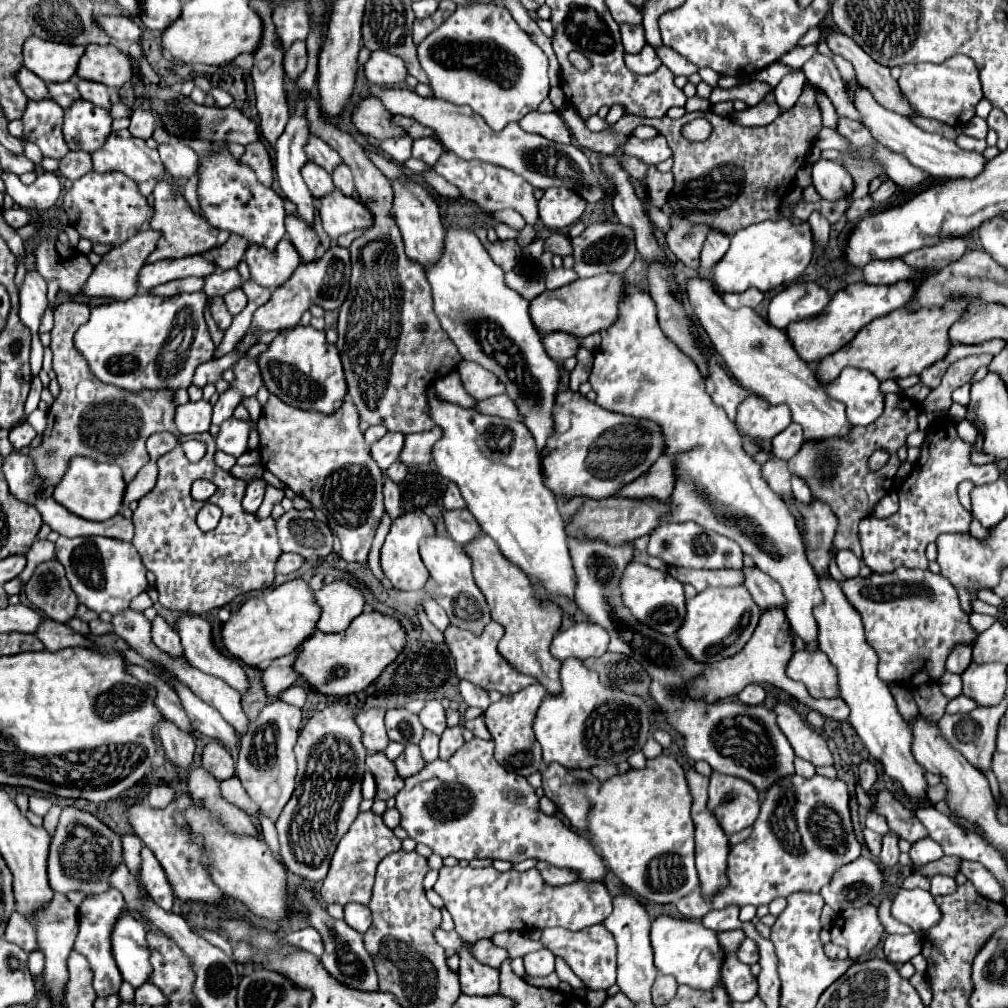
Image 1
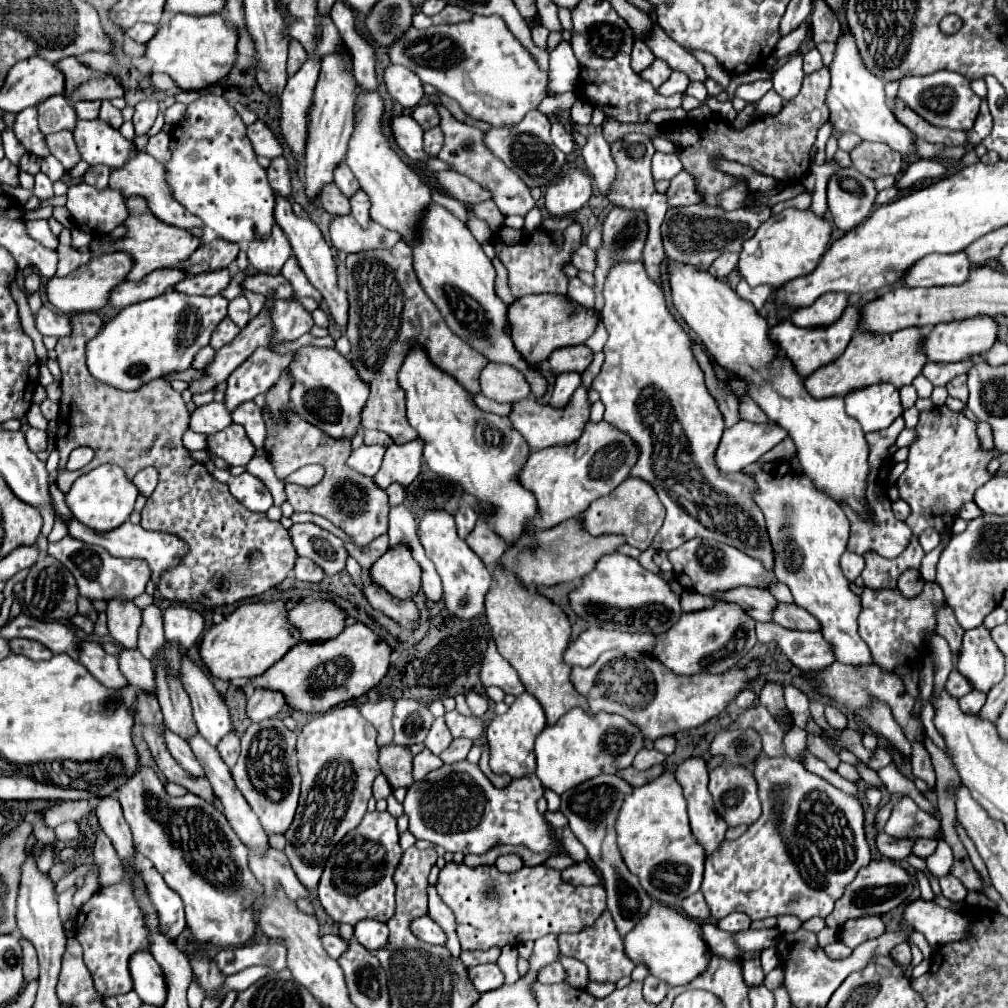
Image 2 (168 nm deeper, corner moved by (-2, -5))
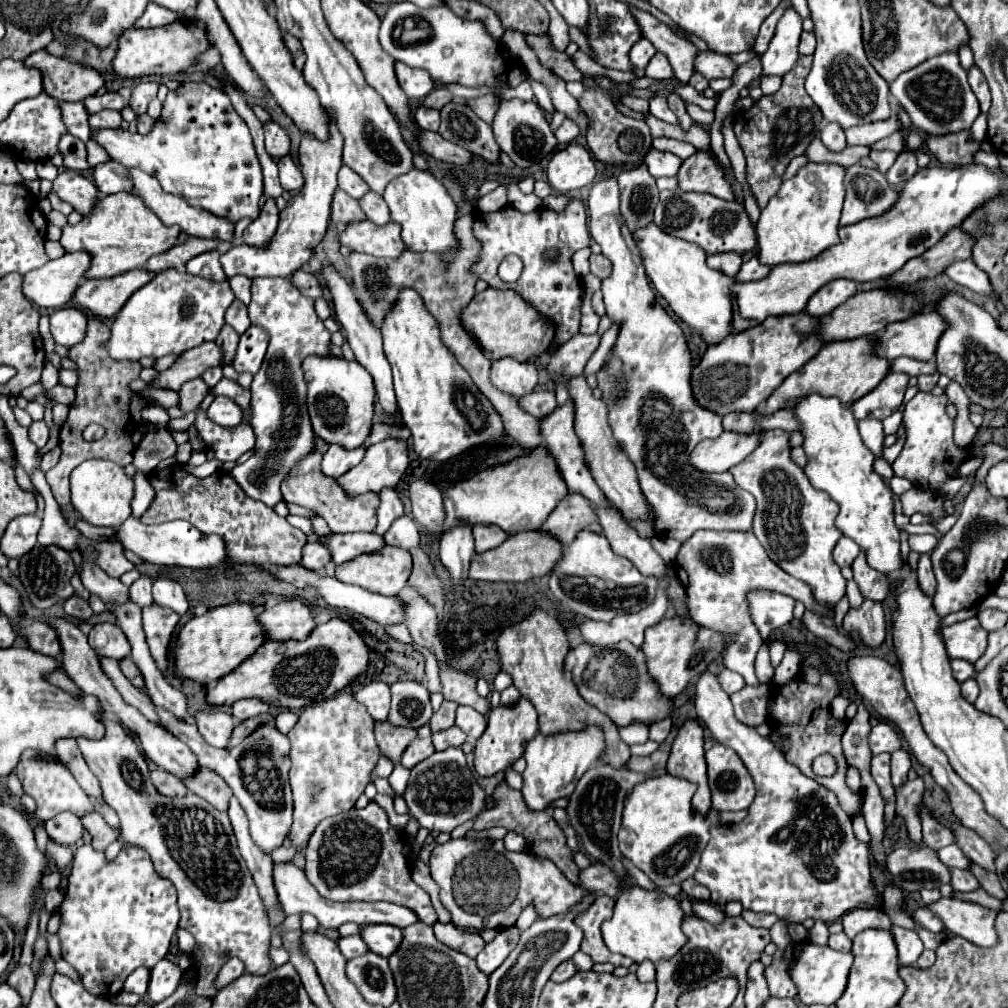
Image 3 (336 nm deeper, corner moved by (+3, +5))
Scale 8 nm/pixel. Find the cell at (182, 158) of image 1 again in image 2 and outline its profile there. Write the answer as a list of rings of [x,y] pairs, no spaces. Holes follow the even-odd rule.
[[[160,131],[158,135],[150,137],[144,151],[156,159],[164,159],[164,155],[168,155],[168,133]]]

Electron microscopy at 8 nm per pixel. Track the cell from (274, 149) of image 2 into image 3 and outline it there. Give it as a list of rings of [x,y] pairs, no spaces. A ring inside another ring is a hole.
[[[275,121],[263,123],[263,131],[265,131],[265,147],[271,157],[277,159],[289,153],[289,137]]]

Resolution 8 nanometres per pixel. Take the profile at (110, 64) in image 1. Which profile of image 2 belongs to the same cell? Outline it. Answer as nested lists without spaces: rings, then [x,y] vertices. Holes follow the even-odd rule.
[[[76,57],[60,59],[56,63],[56,69],[64,75],[66,79],[66,89],[64,95],[68,101],[78,103],[78,101],[110,101],[114,97],[122,97],[124,89],[114,79],[112,75],[106,73],[96,73],[82,65]]]

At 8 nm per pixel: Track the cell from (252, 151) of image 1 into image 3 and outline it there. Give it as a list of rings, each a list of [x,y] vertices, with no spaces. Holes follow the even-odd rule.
[[[289,155],[279,157],[277,161],[279,167],[279,179],[281,179],[281,187],[285,191],[299,191],[303,187],[303,177],[301,177],[301,169],[293,163],[293,159]]]

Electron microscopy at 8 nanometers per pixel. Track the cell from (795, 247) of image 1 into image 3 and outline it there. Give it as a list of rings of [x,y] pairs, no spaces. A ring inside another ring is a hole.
[[[807,163],[793,179],[785,181],[775,197],[761,211],[757,221],[759,263],[775,267],[781,263],[803,263],[817,257],[827,247],[839,243],[837,227],[845,197],[845,169],[833,163]]]

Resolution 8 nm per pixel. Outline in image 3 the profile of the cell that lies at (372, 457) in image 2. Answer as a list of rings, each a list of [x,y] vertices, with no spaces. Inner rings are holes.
[[[331,445],[329,451],[323,455],[323,473],[329,477],[341,477],[365,457],[367,447],[363,449],[343,449],[341,445]]]

